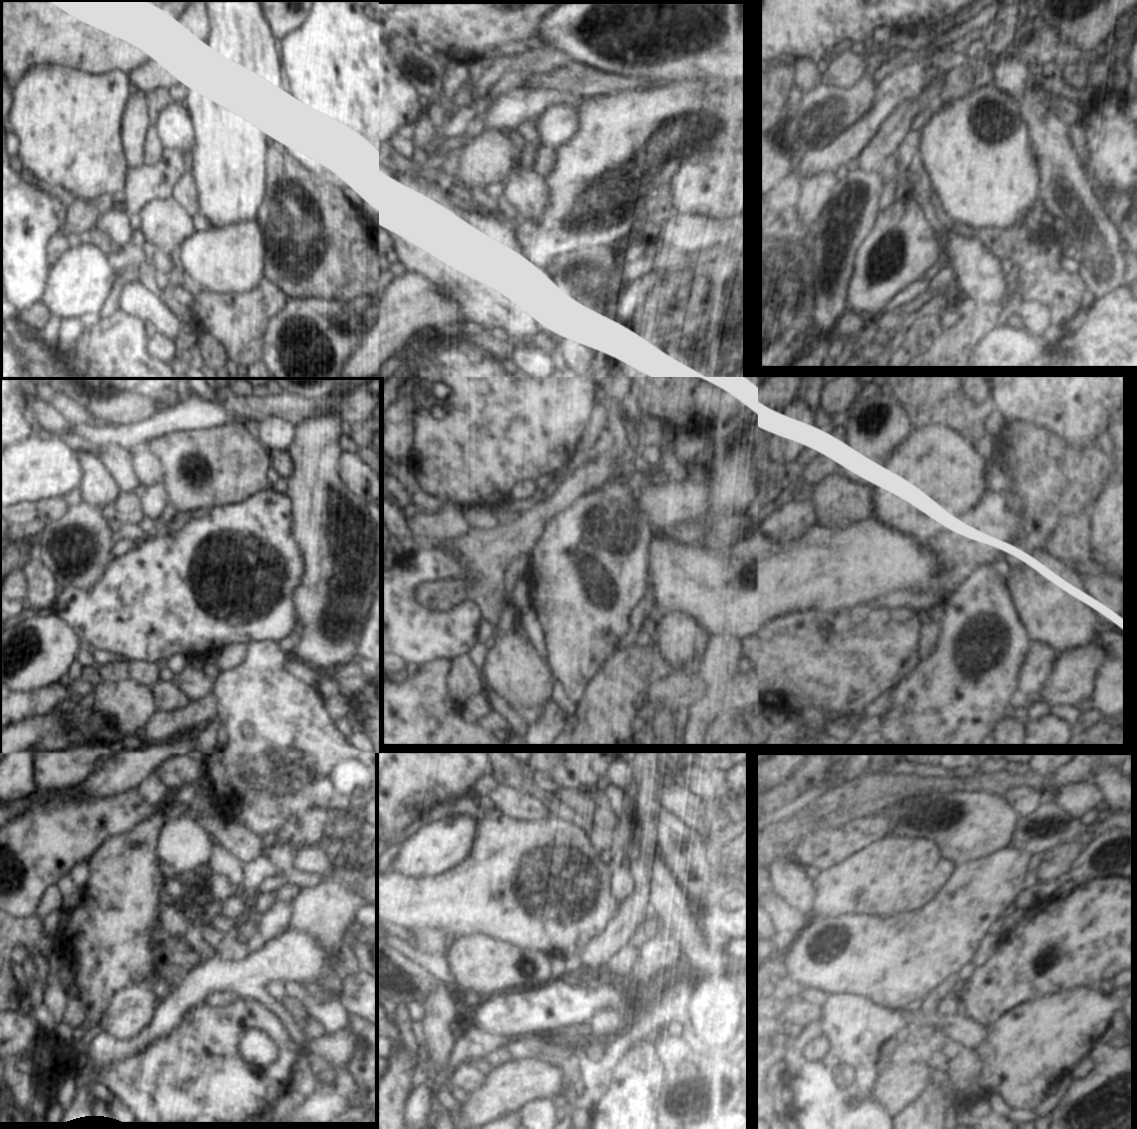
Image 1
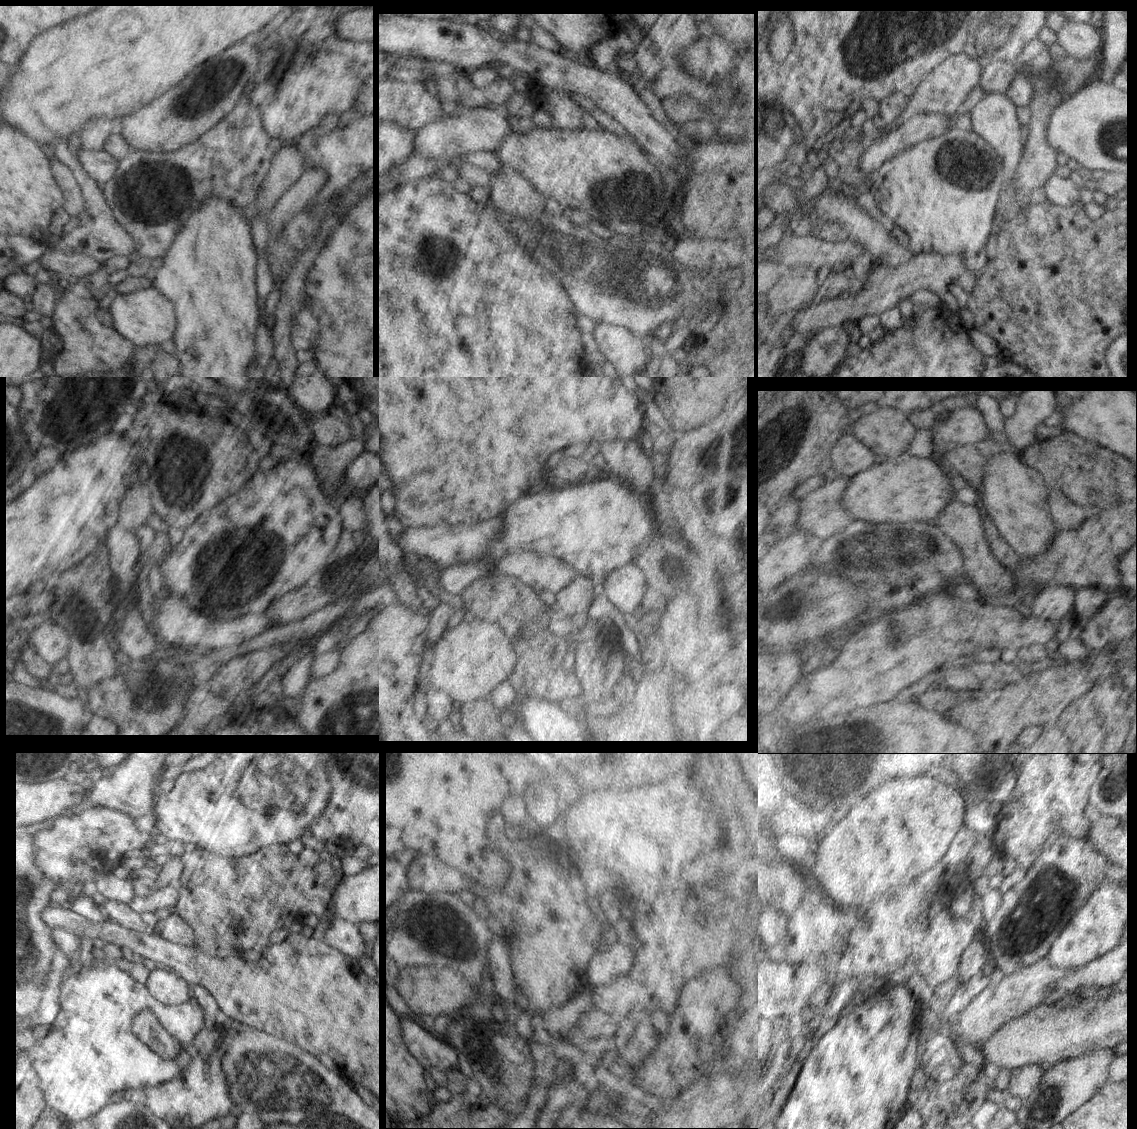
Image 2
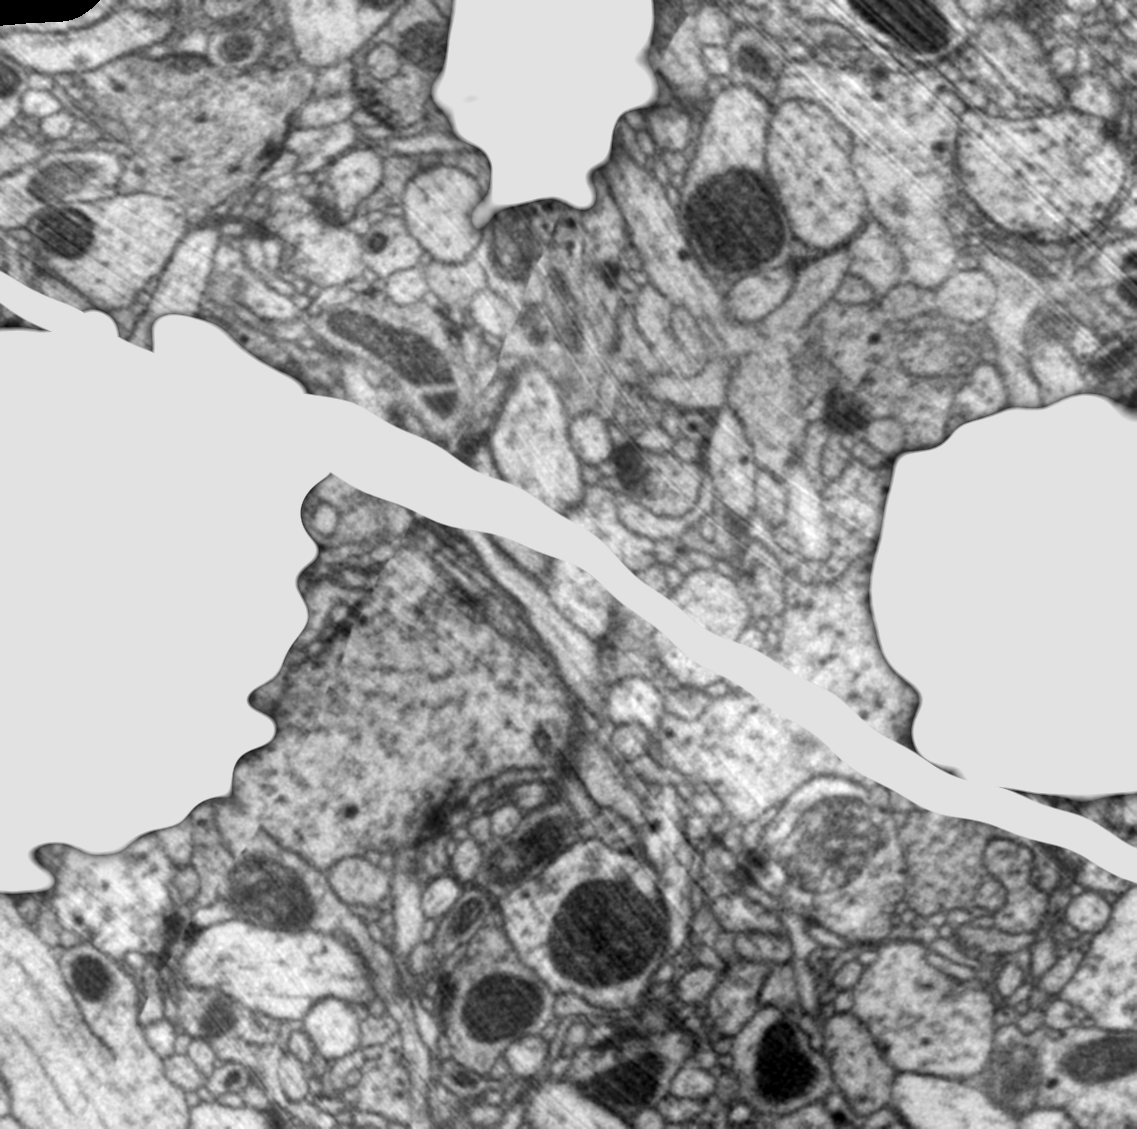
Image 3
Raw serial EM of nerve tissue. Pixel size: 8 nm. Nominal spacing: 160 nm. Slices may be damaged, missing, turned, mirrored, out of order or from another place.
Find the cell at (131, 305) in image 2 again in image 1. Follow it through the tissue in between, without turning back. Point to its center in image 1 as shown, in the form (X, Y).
(227, 259)

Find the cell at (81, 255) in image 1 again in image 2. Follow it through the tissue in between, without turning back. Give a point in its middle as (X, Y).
(9, 353)

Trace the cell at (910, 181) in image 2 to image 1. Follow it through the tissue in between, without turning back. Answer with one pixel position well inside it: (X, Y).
(980, 155)

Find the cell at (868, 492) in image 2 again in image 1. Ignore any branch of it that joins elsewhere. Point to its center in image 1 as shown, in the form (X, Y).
(937, 471)

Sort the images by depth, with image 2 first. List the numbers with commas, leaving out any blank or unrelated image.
2, 3, 1

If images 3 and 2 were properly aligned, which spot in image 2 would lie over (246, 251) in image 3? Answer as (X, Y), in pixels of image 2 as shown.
(913, 317)

